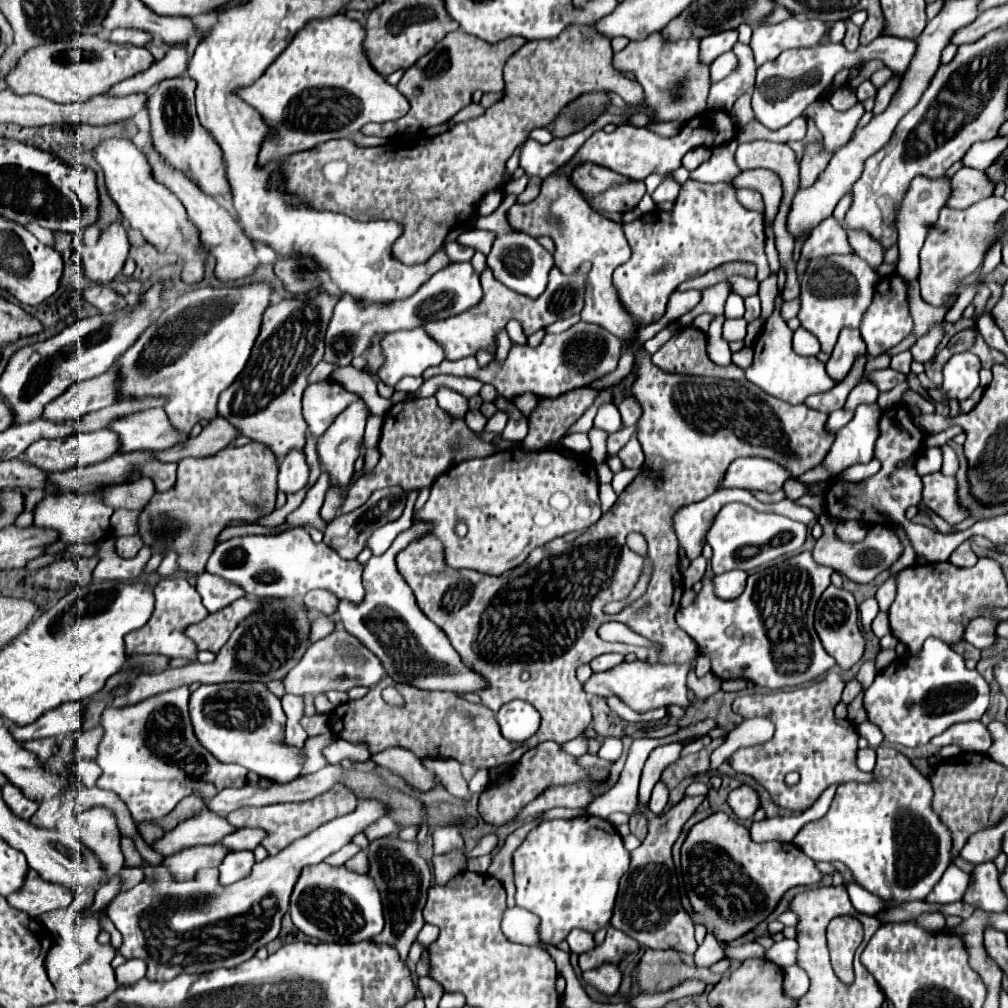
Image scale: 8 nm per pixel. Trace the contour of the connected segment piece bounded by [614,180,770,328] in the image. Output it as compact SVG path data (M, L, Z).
M686 180L680 188L680 194L670 212L652 210L642 218L626 224L624 234L632 248L632 256L626 264L614 270L614 288L618 298L624 302L624 310L634 320L636 328L644 328L652 322L658 322L666 312L666 302L670 294L678 288L680 282L694 276L702 276L708 270L732 260L752 262L758 268L758 282L770 276L766 252L764 252L764 212L748 210L736 200L736 190L730 184L702 184Z

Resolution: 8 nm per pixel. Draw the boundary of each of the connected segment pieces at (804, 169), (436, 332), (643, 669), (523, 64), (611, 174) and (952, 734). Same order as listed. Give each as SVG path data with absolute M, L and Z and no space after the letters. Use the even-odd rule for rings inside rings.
M824 142L806 144L804 156L800 160L800 188L810 188L818 180L818 176L826 170L830 158L832 152L826 150Z
M486 268L482 272L482 290L484 290L482 302L478 302L478 306L472 306L470 310L466 310L466 314L456 314L454 318L446 318L442 322L428 322L426 326L422 326L436 342L440 342L440 346L444 348L444 356L448 360L460 360L460 358L472 356L478 348L494 352L494 348L496 348L494 334L496 334L496 330L504 328L510 318L520 320L524 326L524 334L530 336L536 330L546 328L548 324L552 324L558 318L568 318L568 316L580 312L584 306L582 278L564 276L558 268L550 270L548 286L546 286L544 294L540 294L538 298L528 298L528 296L512 292L510 288L506 288L492 276L490 268Z
M642 660L622 662L622 664L614 666L612 670L592 674L592 678L584 684L584 690L588 694L596 694L602 698L618 696L636 712L648 712L654 708L668 708L672 704L688 708L692 704L690 696L688 696L688 686L686 686L686 678L688 678L690 670L692 670L690 662L686 662L686 664L648 664Z
M578 24L568 26L550 40L532 40L526 42L506 64L504 68L504 96L494 102L484 116L470 118L466 122L456 124L444 134L438 136L426 136L424 146L420 140L412 142L392 142L376 148L358 148L352 140L330 140L324 144L318 144L316 148L296 152L280 162L280 166L272 172L270 186L282 184L288 194L296 196L304 206L314 210L330 210L330 212L344 212L346 216L368 222L368 220L394 220L402 224L402 236L392 246L392 256L400 260L402 264L422 264L432 254L438 252L438 248L446 240L446 232L462 224L462 220L468 220L476 212L476 204L482 200L482 196L492 190L504 174L506 160L514 154L514 150L530 136L534 128L548 126L556 114L568 106L574 98L580 94L588 94L592 90L610 90L616 92L626 104L642 104L644 91L636 80L626 78L624 74L616 72L612 66L612 46L608 38L602 38L602 34L594 34L592 24ZM330 160L346 160L348 162L348 174L344 182L330 184L322 176L322 168Z
M582 164L572 172L572 182L578 190L582 190L582 194L592 200L596 196L600 196L602 192L606 192L610 186L618 186L618 184L626 184L630 182L628 178L620 176L614 170L596 166L596 164Z
M979 720L956 723L940 736L932 738L932 744L938 748L944 748L952 742L962 746L965 751L986 753L993 740L987 727Z

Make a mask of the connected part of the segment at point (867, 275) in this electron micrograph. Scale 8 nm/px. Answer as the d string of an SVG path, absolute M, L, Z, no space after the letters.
M830 254L812 258L808 262L808 268L800 282L802 292L798 320L802 328L820 340L822 352L832 352L842 328L860 328L862 314L872 302L878 278L878 272L858 254Z

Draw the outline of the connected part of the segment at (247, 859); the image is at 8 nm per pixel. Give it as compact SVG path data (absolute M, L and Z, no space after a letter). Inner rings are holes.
M230 852L222 860L222 864L218 866L218 870L220 870L218 882L222 882L222 886L238 882L250 874L252 866L254 866L254 854L252 852Z

